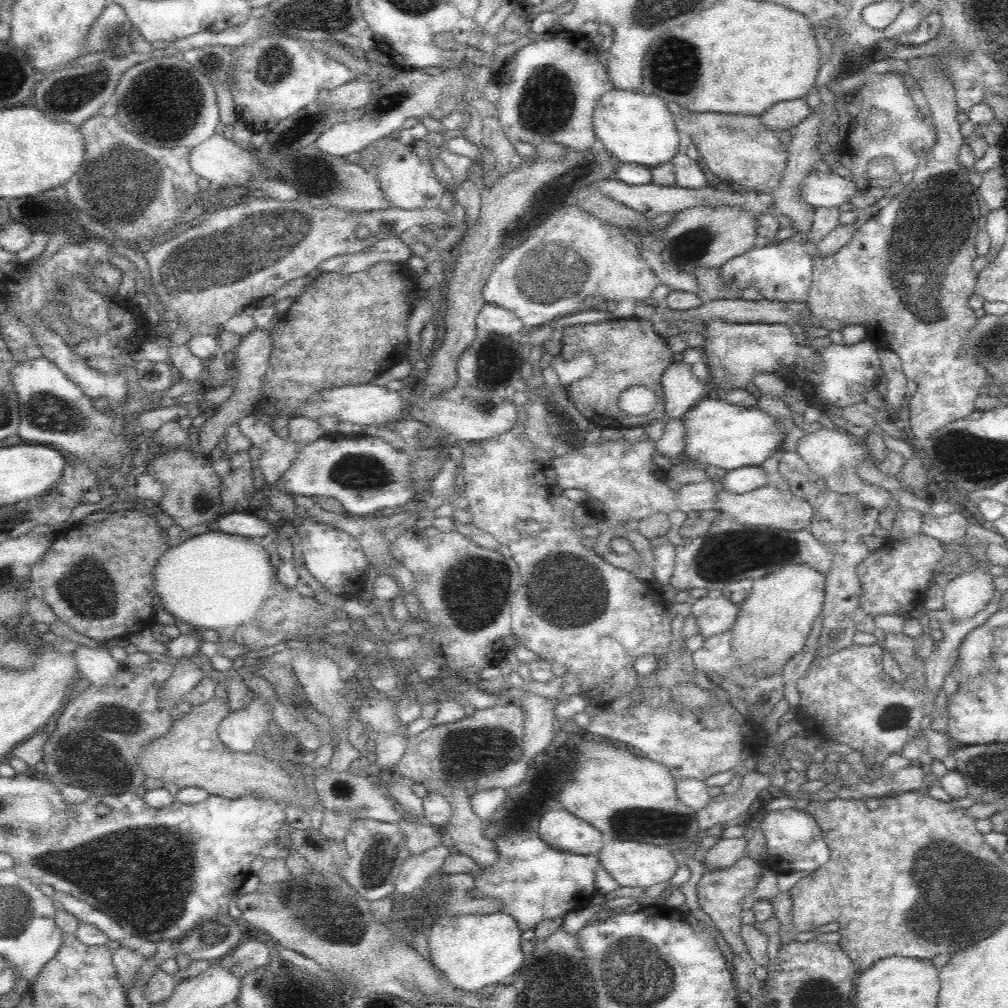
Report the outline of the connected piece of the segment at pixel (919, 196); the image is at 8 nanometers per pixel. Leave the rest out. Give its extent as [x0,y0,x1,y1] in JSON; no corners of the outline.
[806,54,991,442]

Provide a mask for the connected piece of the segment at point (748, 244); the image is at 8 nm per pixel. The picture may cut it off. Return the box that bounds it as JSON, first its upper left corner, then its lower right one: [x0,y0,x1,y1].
[663,204,757,272]

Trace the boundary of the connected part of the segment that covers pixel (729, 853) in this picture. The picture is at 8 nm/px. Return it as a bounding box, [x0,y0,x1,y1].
[704,838,748,870]

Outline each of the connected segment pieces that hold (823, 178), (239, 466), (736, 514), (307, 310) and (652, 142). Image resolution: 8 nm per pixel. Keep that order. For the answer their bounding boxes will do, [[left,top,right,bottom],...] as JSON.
[[801,172,861,208],[221,450,255,510],[716,485,813,531],[254,261,420,418],[593,89,679,168]]

